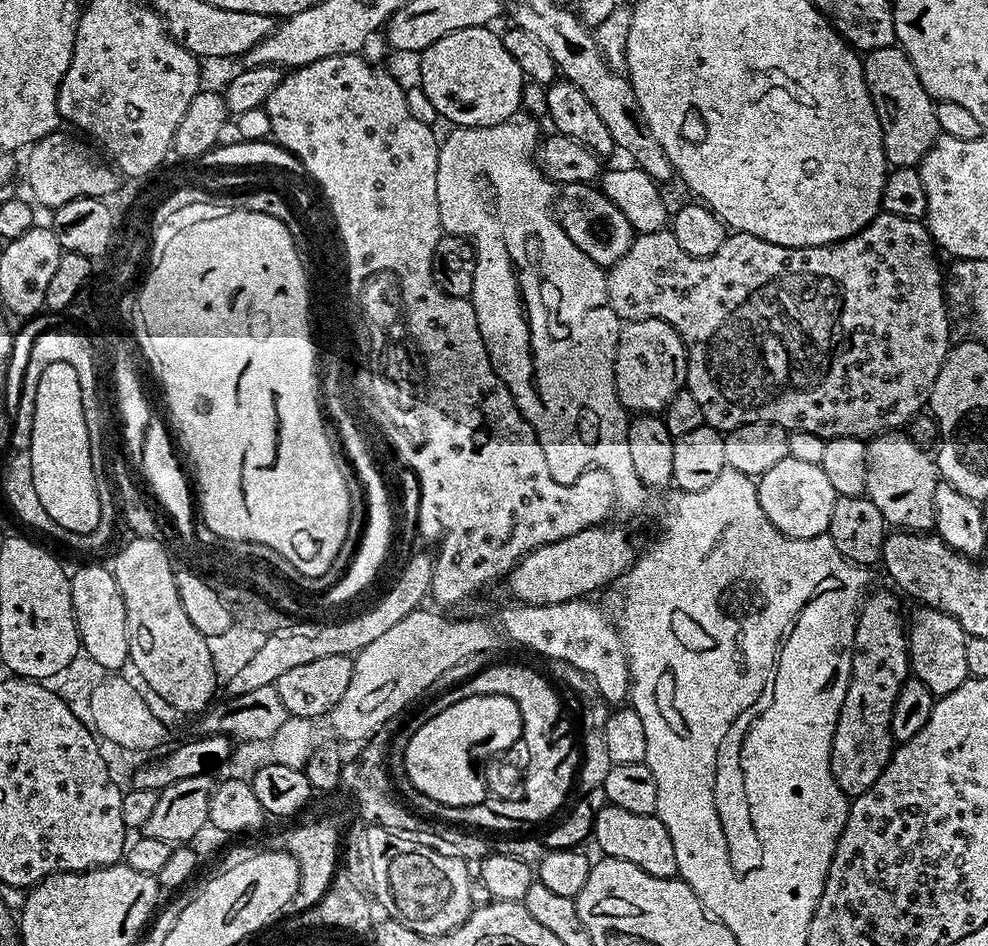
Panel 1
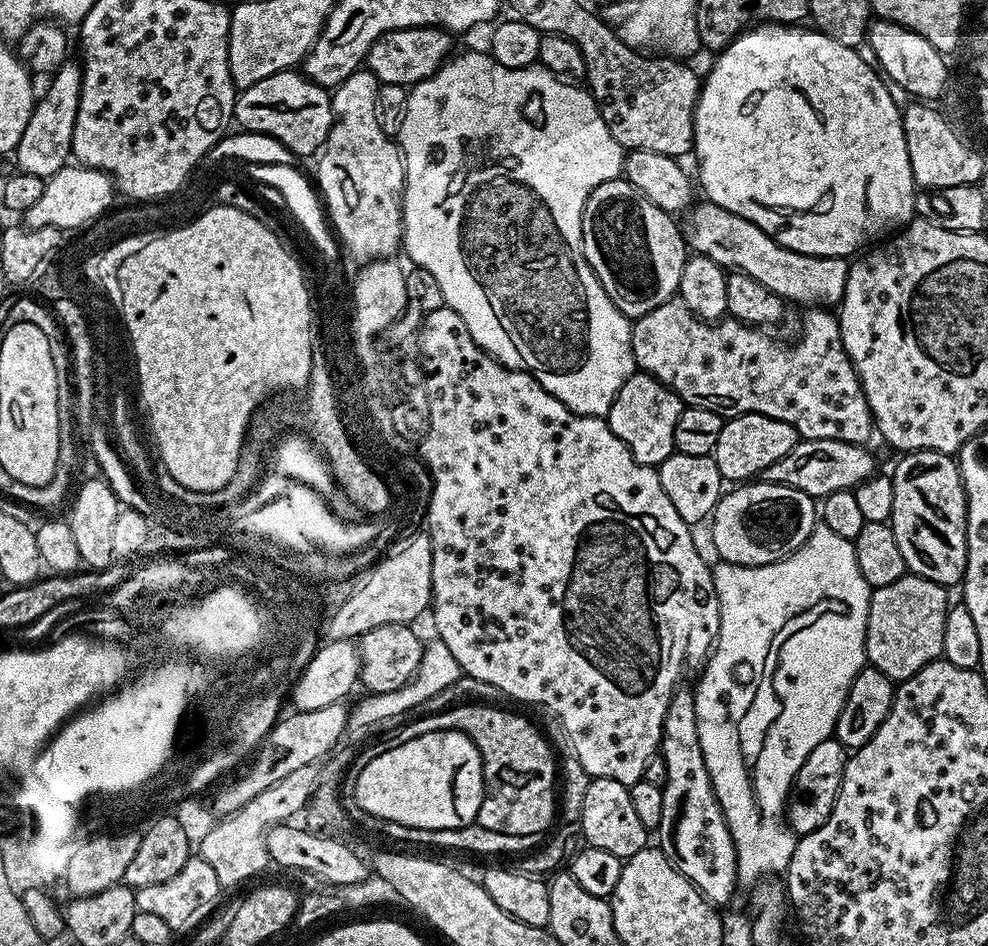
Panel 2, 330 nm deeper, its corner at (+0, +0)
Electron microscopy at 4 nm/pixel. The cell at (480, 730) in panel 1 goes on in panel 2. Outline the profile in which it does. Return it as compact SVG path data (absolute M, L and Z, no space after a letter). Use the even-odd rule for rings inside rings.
M443 729L441 732L426 733L400 746L386 750L358 774L356 802L366 814L377 821L400 824L406 828L460 828L476 823L476 815L484 801L484 763L474 742L458 729Z

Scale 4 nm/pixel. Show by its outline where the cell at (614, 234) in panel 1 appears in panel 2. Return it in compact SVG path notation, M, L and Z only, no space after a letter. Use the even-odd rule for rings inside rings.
M623 178L602 182L588 196L582 210L584 257L610 302L626 317L650 314L677 295L686 245L681 225L672 220Z

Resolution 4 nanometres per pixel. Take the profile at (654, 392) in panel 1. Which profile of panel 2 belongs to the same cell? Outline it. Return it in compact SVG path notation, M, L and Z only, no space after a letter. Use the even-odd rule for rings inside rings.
M633 372L618 390L606 417L610 430L626 442L637 464L658 466L674 451L674 426L678 426L678 414L686 407L680 395L670 390L662 381L646 372Z

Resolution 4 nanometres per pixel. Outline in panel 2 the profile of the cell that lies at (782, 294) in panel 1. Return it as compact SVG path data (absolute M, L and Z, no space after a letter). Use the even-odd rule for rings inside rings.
M673 298L665 302L662 306L658 306L654 310L650 310L650 314L639 317L632 326L632 353L636 359L636 367L641 372L648 373L656 380L662 381L670 390L674 390L680 395L680 399L684 401L687 407L702 406L702 410L714 410L719 416L731 418L734 416L744 416L748 412L754 414L762 414L766 418L774 418L786 422L796 432L797 437L806 440L817 440L818 438L826 438L827 440L837 440L838 442L850 442L851 444L867 445L868 439L874 436L874 421L872 419L872 411L866 402L866 394L860 385L858 374L854 370L854 366L850 362L850 358L846 354L846 350L842 346L842 334L840 333L840 321L835 315L832 316L827 307L812 306L807 309L808 312L804 316L804 333L800 336L797 344L783 344L780 340L775 340L772 336L767 336L767 331L761 330L759 327L751 324L742 324L738 320L725 318L715 321L716 340L712 336L692 336L692 327L698 324L695 316L692 315L690 309L685 306L684 301L679 298Z

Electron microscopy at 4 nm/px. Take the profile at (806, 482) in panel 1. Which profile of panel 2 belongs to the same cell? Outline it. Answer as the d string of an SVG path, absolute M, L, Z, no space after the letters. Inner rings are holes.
M744 482L733 492L725 491L717 502L710 517L712 524L712 544L716 547L719 559L726 564L745 564L753 568L763 564L773 564L775 560L782 560L797 552L810 538L813 528L818 524L818 504L815 499L802 490L794 490L790 486L770 484L767 482Z

